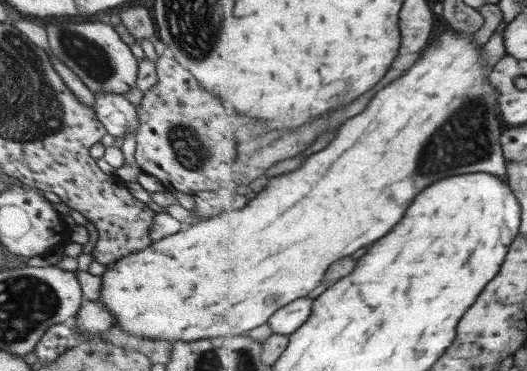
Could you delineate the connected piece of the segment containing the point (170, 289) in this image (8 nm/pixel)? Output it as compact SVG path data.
M454 27L441 33L443 34L441 38L435 44L428 45L427 50L420 53L420 57L408 69L409 72L403 78L393 82L389 88L381 90L375 96L373 104L369 104L369 108L363 114L355 116L355 120L349 120L341 128L339 136L333 138L326 147L327 150L323 149L323 152L318 151L309 156L301 170L291 171L289 174L285 173L264 181L265 188L257 195L247 196L235 211L228 209L209 219L192 222L190 225L183 227L181 231L152 241L147 248L129 253L121 259L113 261L113 264L106 265L107 270L101 274L101 298L99 298L99 302L111 312L111 316L117 318L117 326L131 336L172 342L247 335L249 332L255 331L256 328L269 323L269 320L281 308L285 308L285 306L296 302L300 298L310 296L316 288L319 288L325 282L328 276L327 270L331 268L331 264L335 264L337 260L341 260L345 256L351 256L351 254L359 252L365 246L371 246L373 242L377 242L381 238L385 238L405 218L405 214L407 214L409 206L415 202L415 198L425 188L429 188L431 184L441 182L441 180L451 178L451 176L477 172L497 174L497 176L501 176L505 183L510 184L509 165L502 142L505 130L501 126L503 124L501 106L499 106L501 104L501 94L491 82L490 69L485 66L487 62L483 58L483 46L477 48L477 44L473 42L473 34L461 32Z

